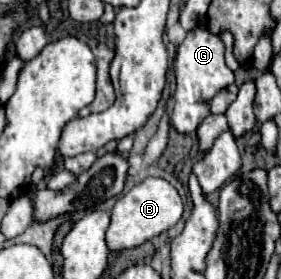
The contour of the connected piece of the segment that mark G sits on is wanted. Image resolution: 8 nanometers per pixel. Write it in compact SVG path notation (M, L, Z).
M196 28L190 30L186 40L178 46L178 56L176 56L176 94L174 94L174 112L170 116L172 126L180 134L192 134L198 124L210 114L210 100L226 86L234 82L232 70L224 62L224 44L218 34L208 32L206 28Z

